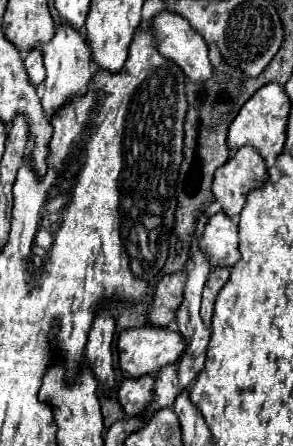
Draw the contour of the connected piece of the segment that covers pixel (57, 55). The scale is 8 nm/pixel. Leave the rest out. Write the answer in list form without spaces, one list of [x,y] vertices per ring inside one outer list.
[[[60,24],[54,38],[50,42],[42,44],[40,48],[44,52],[44,66],[46,66],[46,78],[44,78],[46,92],[42,96],[42,106],[48,114],[52,114],[60,106],[64,106],[64,102],[68,102],[72,96],[86,92],[86,86],[92,78],[92,74],[90,74],[92,50],[90,50],[86,38],[82,36],[82,32],[72,28],[70,24]]]

